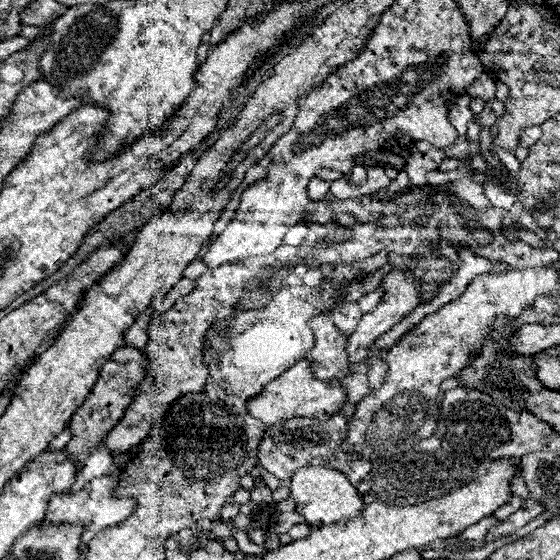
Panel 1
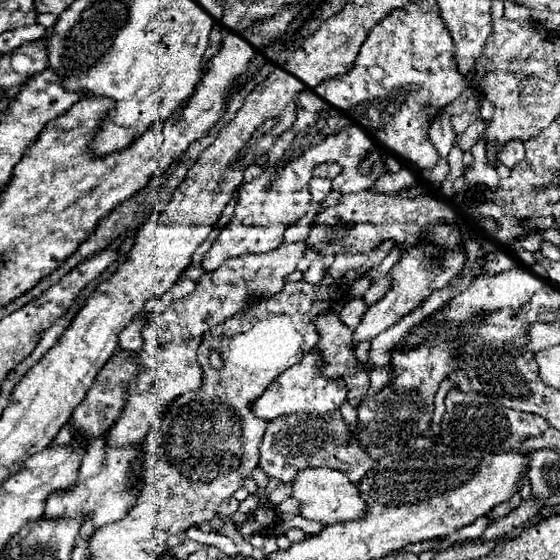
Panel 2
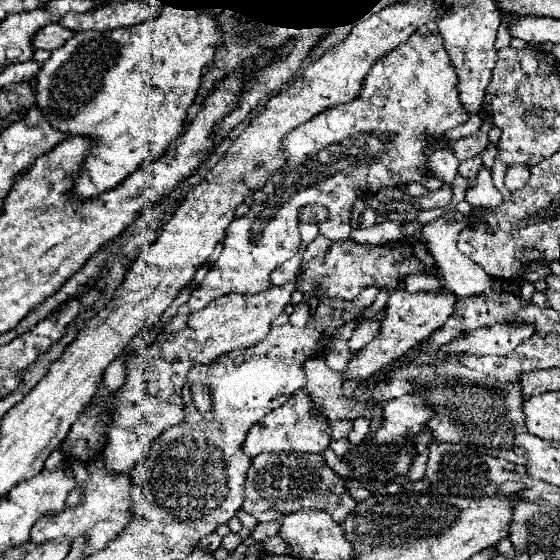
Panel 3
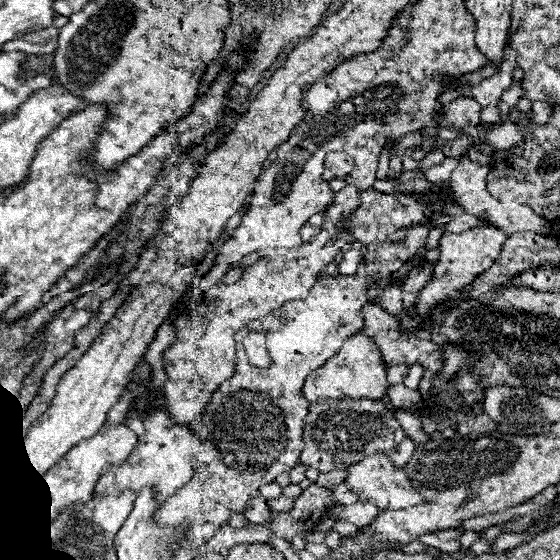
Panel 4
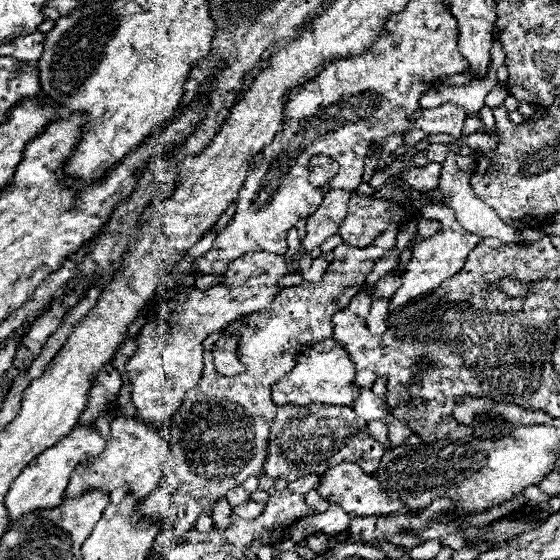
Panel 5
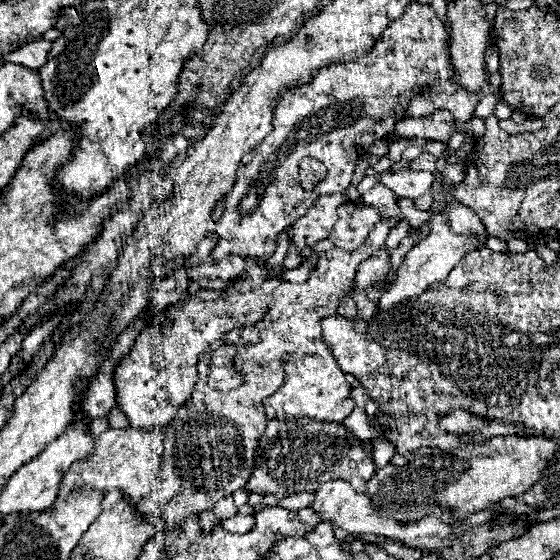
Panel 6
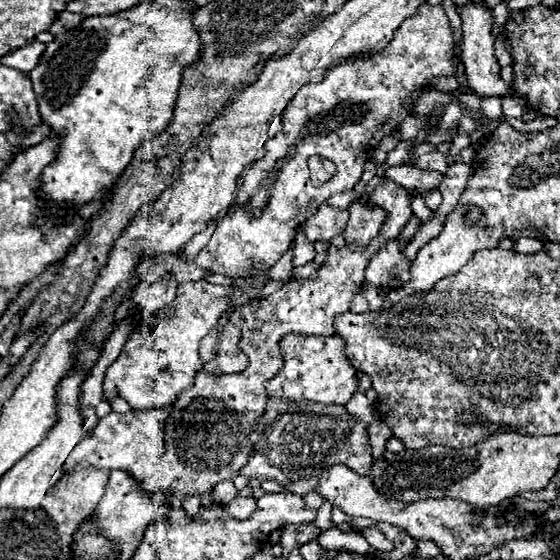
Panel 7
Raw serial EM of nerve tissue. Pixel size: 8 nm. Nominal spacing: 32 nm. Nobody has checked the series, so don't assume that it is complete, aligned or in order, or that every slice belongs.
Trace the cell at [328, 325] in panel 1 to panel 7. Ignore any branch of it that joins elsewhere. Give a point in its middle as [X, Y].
[491, 341]

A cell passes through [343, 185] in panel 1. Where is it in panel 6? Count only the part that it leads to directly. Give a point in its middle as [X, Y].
[336, 117]

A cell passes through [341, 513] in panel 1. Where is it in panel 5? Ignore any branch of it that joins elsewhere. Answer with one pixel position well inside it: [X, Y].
[346, 485]

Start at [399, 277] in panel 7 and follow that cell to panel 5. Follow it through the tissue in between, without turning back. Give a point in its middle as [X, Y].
[387, 266]

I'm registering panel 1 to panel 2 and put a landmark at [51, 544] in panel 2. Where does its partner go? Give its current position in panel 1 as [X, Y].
[55, 541]

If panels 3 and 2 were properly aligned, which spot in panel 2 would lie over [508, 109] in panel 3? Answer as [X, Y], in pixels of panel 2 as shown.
[502, 81]

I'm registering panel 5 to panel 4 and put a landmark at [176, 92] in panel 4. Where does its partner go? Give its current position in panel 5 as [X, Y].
[161, 96]

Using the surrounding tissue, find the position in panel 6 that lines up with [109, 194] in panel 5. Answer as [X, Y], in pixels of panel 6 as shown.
[108, 204]

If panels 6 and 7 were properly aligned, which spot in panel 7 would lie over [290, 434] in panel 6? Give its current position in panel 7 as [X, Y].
[291, 418]

